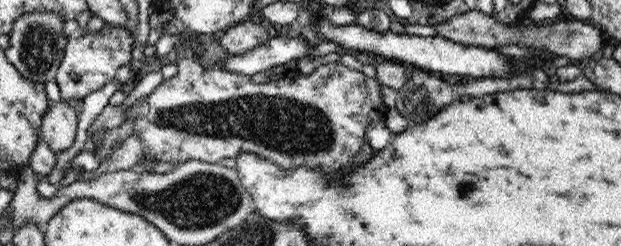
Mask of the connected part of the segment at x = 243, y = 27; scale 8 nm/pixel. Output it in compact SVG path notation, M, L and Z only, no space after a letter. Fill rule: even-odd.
M244 21L230 26L219 42L230 55L242 55L242 53L248 53L260 45L267 44L271 36L270 33L271 31L262 25Z

